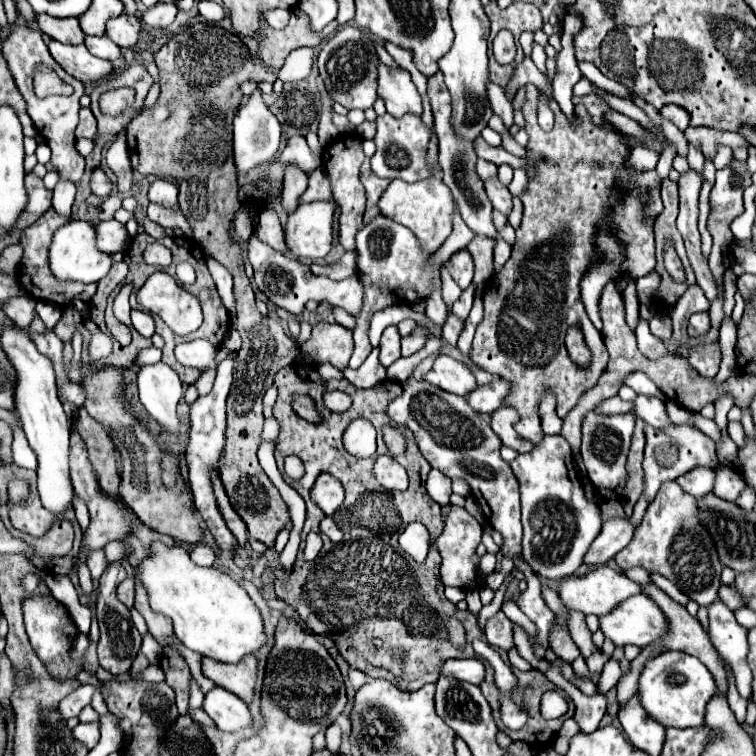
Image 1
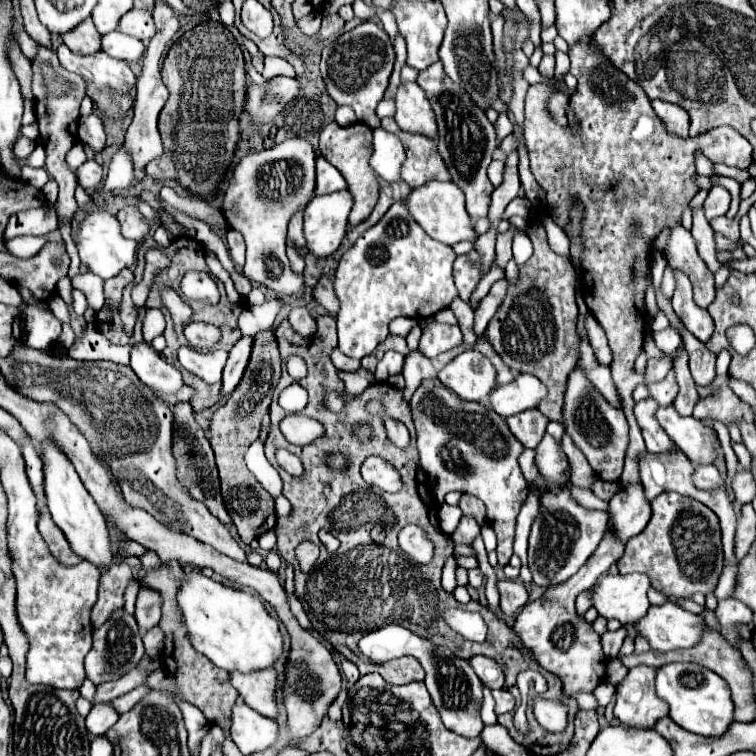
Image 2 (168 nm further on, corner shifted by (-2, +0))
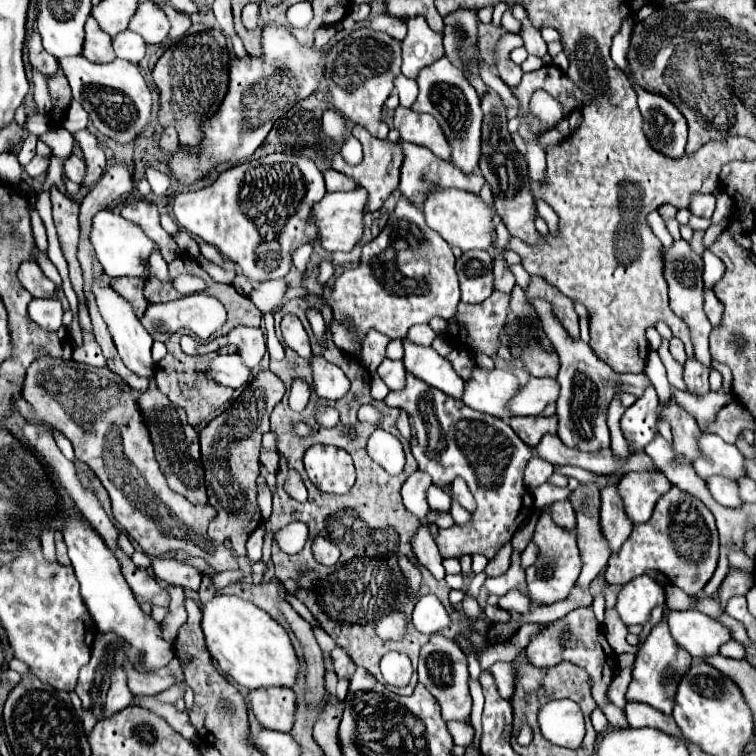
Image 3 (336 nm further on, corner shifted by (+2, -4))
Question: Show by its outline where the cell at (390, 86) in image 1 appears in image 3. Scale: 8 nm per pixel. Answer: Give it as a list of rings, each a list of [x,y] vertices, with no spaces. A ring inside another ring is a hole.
[[[396,107],[394,129],[404,141],[428,147],[440,159],[450,159],[450,147],[446,143],[446,137],[432,115],[416,113],[408,107]]]

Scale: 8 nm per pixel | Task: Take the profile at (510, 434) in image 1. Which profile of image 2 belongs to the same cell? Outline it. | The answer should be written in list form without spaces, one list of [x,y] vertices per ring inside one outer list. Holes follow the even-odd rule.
[[[532,409],[532,411],[522,411],[518,415],[508,417],[506,423],[510,431],[518,437],[518,441],[522,441],[524,447],[536,449],[546,433],[546,425],[550,423],[550,419],[544,417],[538,409]]]

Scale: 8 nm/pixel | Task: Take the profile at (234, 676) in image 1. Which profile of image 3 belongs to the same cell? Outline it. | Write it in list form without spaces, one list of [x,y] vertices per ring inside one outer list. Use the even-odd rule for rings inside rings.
[[[286,687],[254,689],[248,693],[248,703],[262,727],[284,733],[292,729],[296,707],[296,697],[292,689]]]

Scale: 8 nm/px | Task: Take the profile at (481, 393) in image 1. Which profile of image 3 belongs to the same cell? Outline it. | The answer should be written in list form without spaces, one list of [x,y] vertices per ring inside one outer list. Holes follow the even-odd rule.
[[[544,377],[544,379],[528,379],[528,383],[518,391],[518,395],[514,395],[512,399],[510,399],[510,405],[506,407],[506,409],[510,409],[510,413],[512,415],[542,415],[542,411],[544,411],[544,407],[548,405],[548,403],[552,403],[552,401],[556,401],[558,399],[558,381],[556,379],[548,379],[548,377]]]

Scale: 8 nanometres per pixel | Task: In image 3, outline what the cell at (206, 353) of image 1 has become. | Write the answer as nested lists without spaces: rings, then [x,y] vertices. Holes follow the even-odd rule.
[[[216,355],[204,373],[210,373],[216,383],[232,389],[238,389],[250,379],[250,371],[238,355]]]

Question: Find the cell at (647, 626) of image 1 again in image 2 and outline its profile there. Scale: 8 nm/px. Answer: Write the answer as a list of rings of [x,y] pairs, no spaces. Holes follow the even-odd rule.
[[[666,601],[660,607],[650,607],[642,621],[632,625],[636,633],[642,633],[654,651],[690,649],[700,643],[706,633],[702,615],[694,615],[676,603]]]

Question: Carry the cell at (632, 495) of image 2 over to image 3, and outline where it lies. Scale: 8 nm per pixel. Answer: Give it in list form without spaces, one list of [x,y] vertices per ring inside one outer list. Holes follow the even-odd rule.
[[[660,471],[626,473],[618,483],[618,495],[622,497],[624,511],[634,525],[646,523],[660,495],[664,495],[672,483]]]

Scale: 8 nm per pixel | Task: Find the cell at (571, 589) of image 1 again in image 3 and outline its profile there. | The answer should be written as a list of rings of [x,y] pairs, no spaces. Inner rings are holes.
[[[640,575],[628,581],[616,599],[616,611],[626,625],[642,625],[648,621],[652,607],[664,605],[664,589],[650,577]]]

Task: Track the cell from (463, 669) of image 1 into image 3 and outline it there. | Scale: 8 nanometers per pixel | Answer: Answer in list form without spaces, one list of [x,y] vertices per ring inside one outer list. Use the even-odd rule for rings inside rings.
[[[498,661],[498,663],[490,665],[488,671],[494,677],[494,683],[498,687],[498,693],[504,699],[510,699],[512,697],[512,691],[514,691],[514,667],[512,667],[512,663]]]

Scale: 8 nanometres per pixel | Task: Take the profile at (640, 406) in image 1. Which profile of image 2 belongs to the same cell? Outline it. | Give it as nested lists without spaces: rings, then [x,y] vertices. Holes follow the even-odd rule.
[[[672,405],[660,407],[656,417],[664,431],[670,435],[670,439],[686,453],[686,457],[694,465],[710,465],[716,461],[718,437],[714,427],[694,417],[678,415]]]

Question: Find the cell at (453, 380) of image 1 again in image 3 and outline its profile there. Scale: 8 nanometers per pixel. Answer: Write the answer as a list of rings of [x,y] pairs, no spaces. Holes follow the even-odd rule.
[[[476,365],[472,369],[470,379],[466,379],[462,403],[470,409],[500,419],[510,419],[512,415],[506,411],[506,403],[518,391],[518,387],[518,379],[508,369],[484,369]]]

